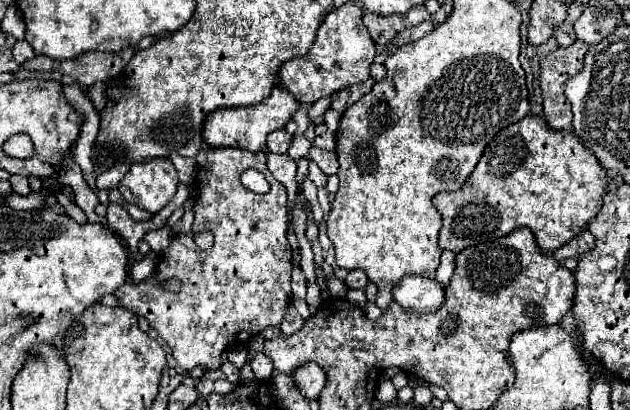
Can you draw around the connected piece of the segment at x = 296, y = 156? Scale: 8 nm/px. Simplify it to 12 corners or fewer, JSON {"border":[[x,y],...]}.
{"border":[[294,136],[290,158],[298,162],[308,158],[310,142],[304,136]]}

